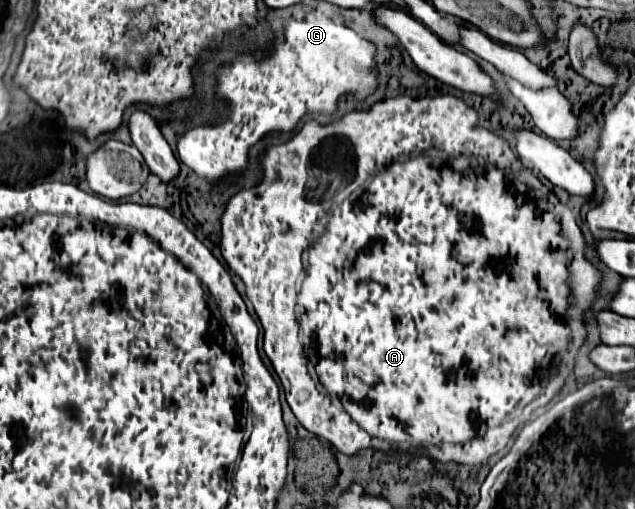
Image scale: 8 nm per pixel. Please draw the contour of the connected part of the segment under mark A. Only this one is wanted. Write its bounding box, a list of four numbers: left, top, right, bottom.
[220,94,603,464]

